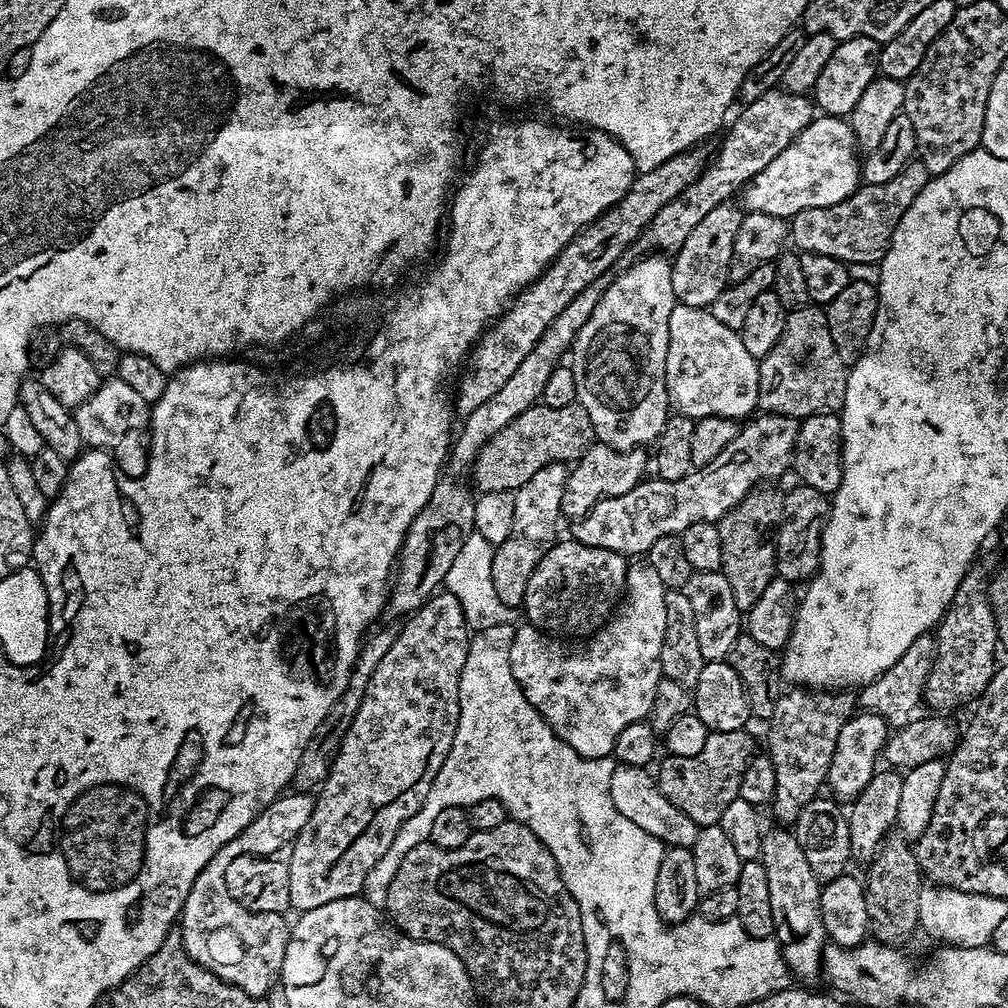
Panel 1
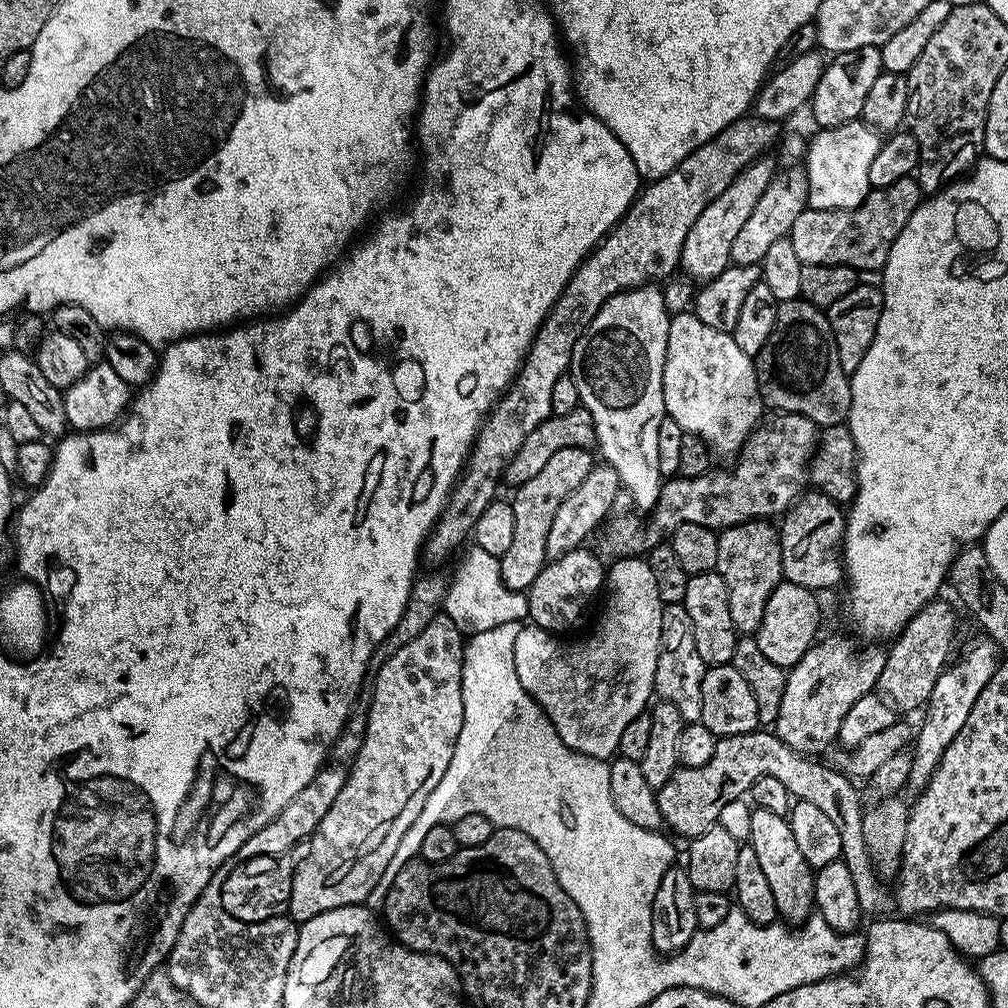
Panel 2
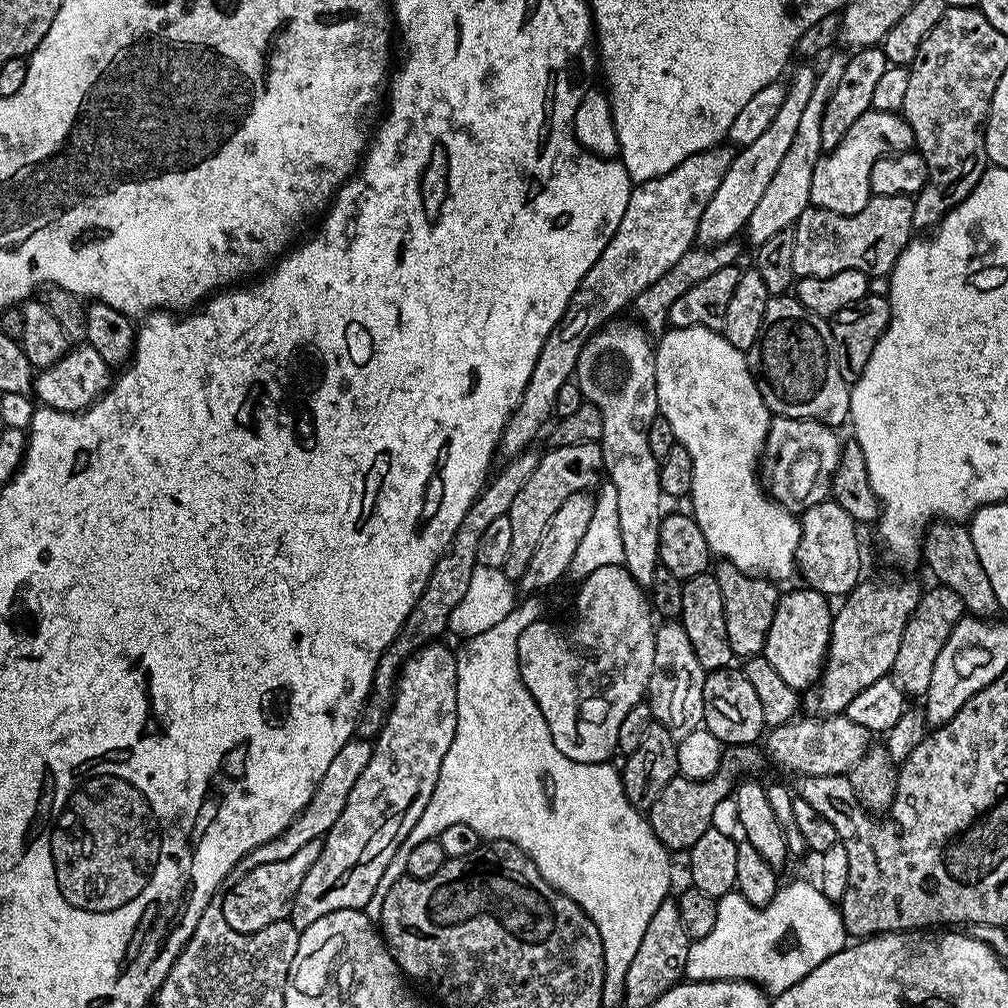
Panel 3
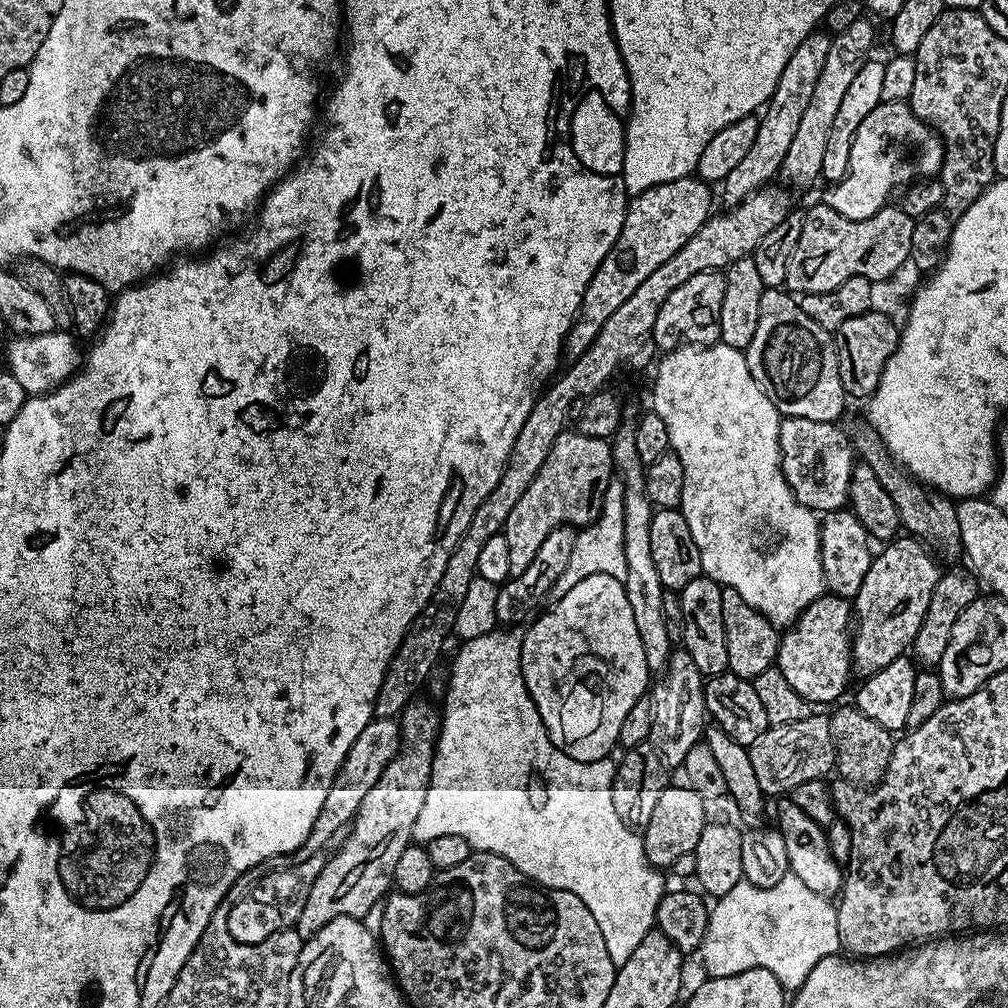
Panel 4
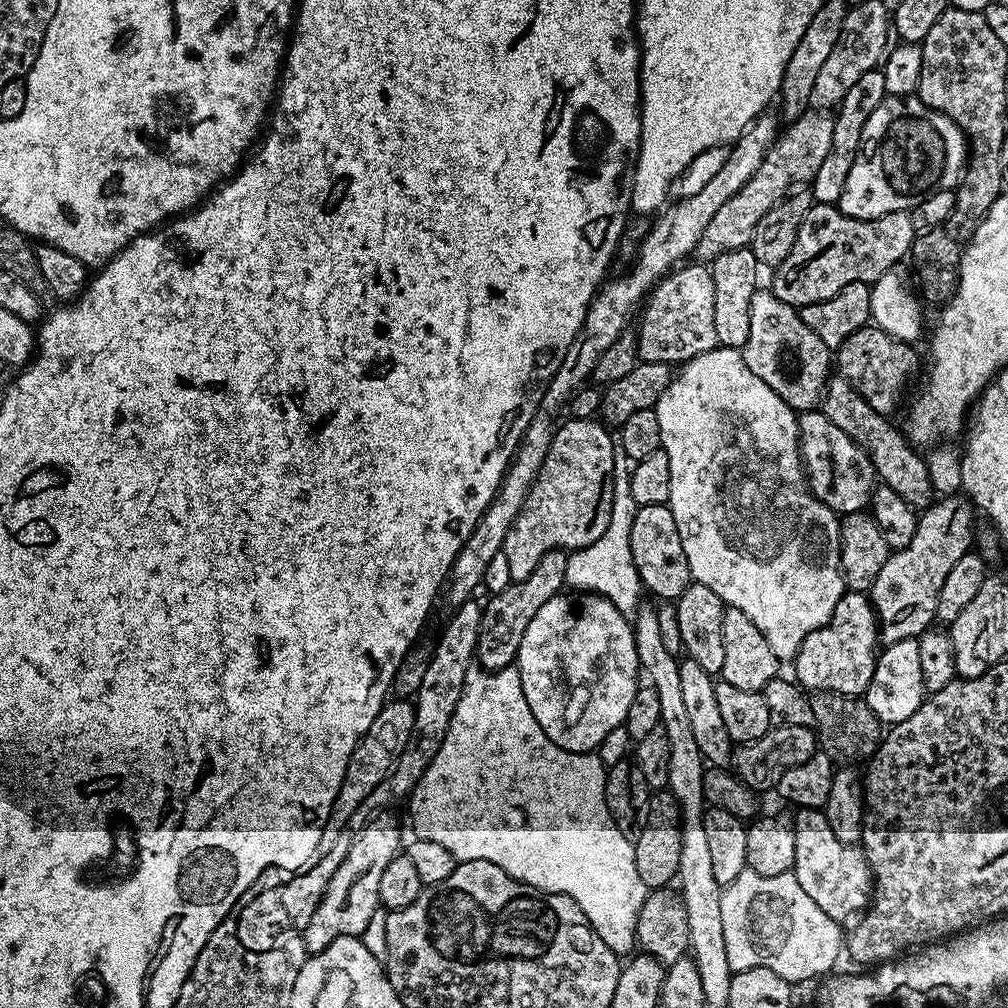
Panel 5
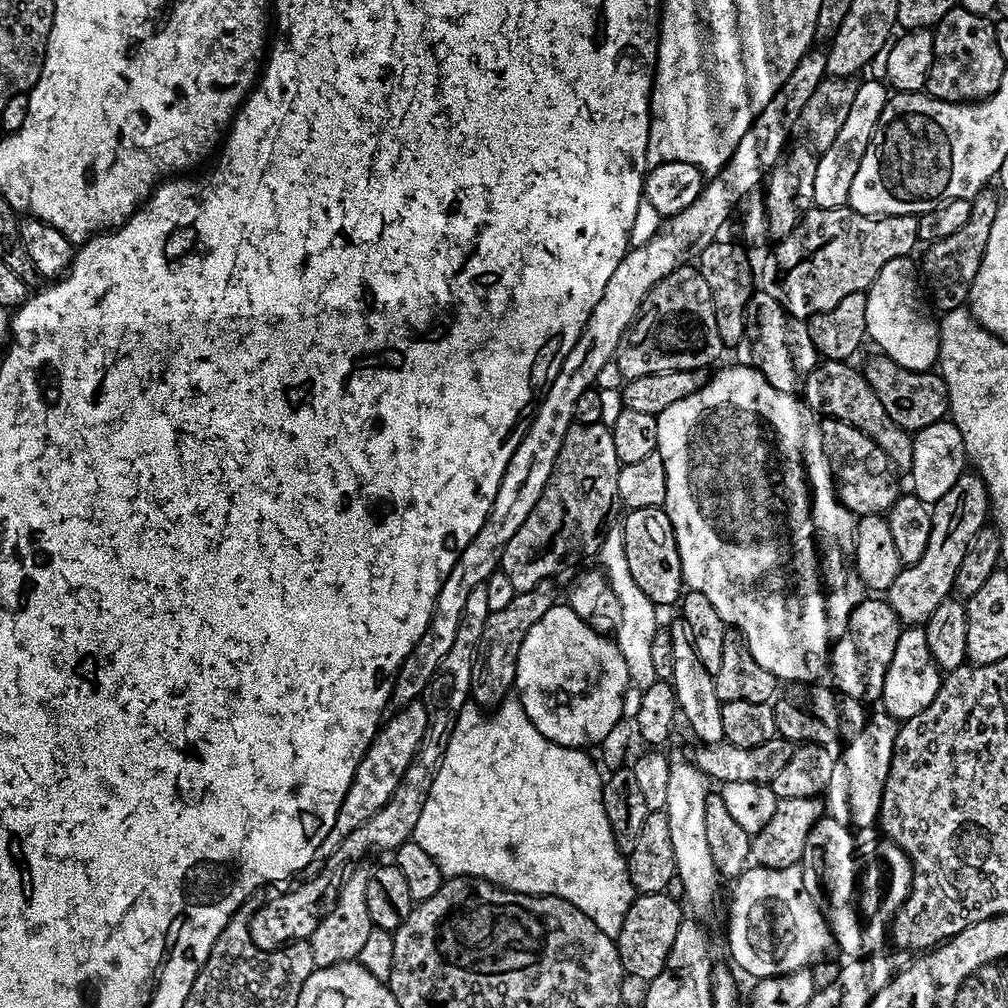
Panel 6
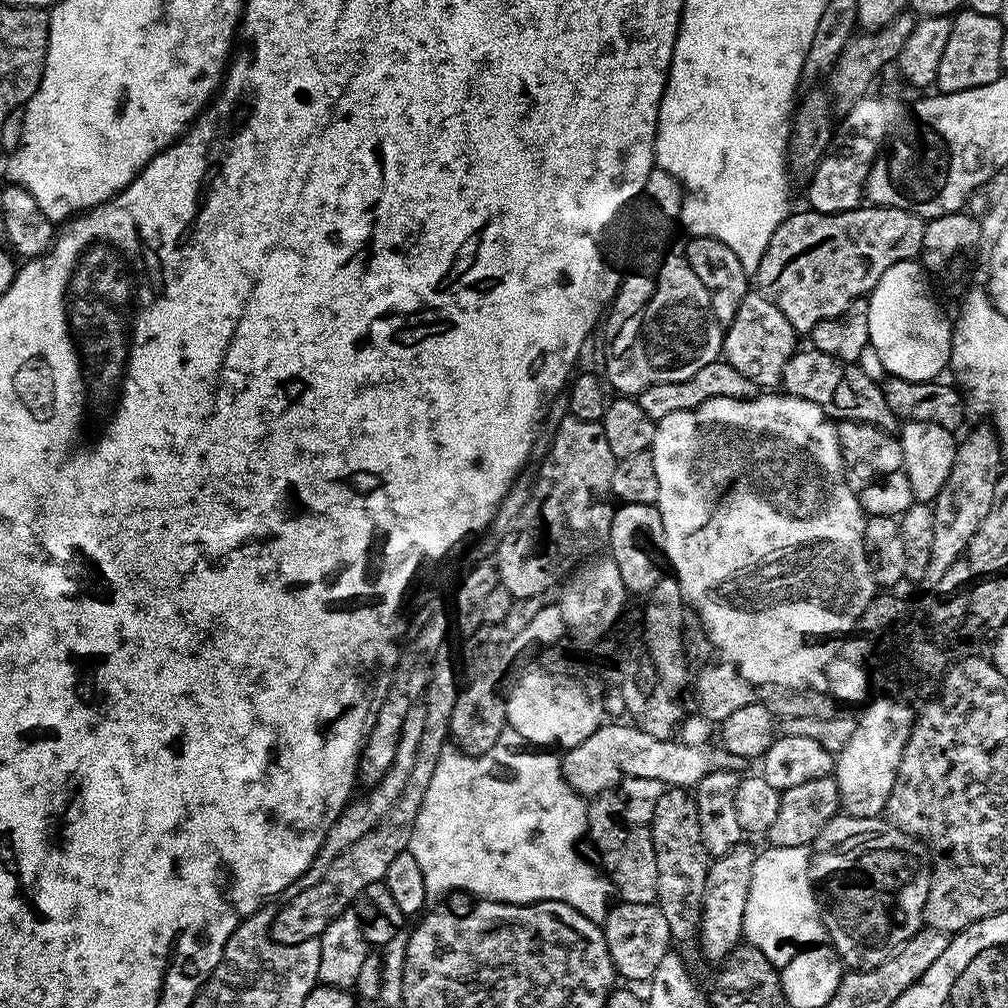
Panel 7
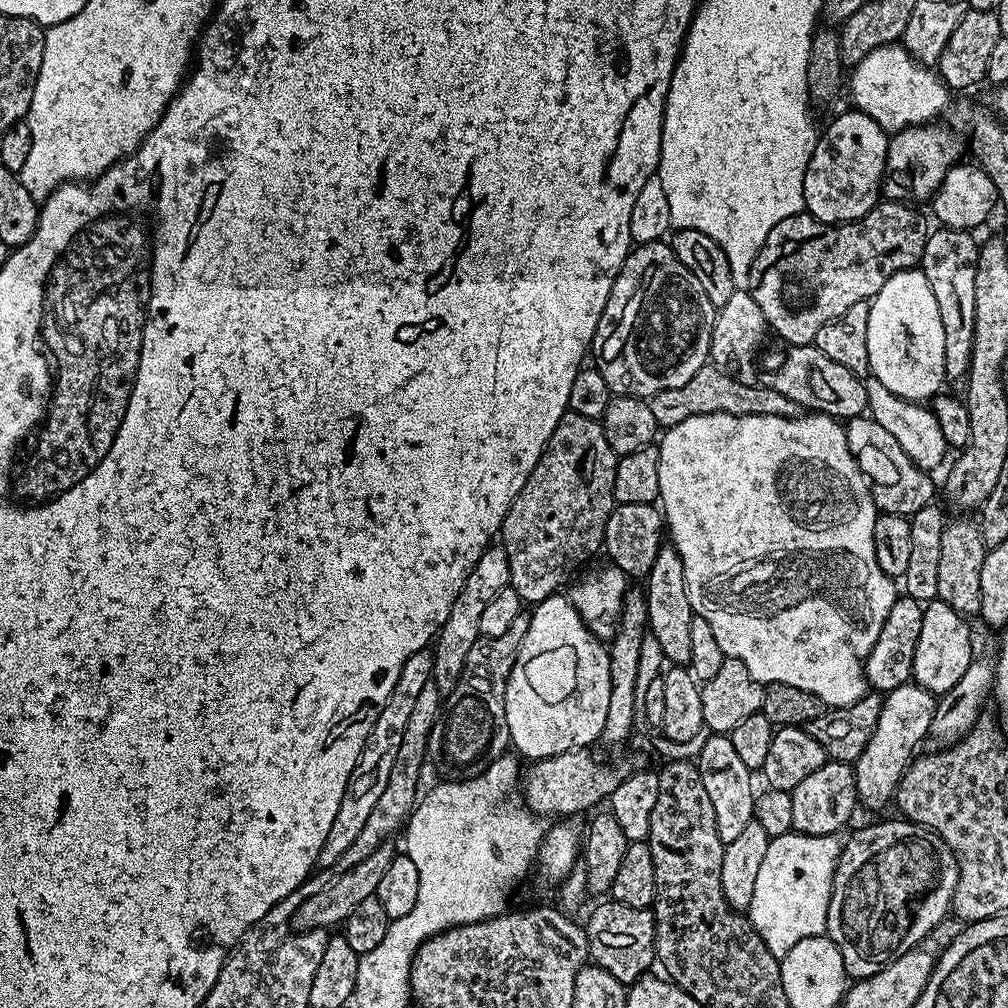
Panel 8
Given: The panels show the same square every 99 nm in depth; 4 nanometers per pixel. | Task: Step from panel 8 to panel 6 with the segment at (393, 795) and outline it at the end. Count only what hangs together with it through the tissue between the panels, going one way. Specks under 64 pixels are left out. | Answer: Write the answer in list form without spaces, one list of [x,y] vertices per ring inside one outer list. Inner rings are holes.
[[[423,699],[412,700],[408,704],[397,707],[395,711],[392,717],[389,715],[381,723],[372,745],[358,762],[354,770],[354,778],[346,790],[346,798],[342,798],[342,806],[338,806],[338,818],[334,818],[334,826],[330,826],[330,834],[322,838],[322,846],[314,850],[314,858],[306,869],[308,876],[316,876],[320,873],[320,867],[330,858],[330,854],[334,854],[338,846],[342,846],[342,838],[346,838],[350,830],[358,830],[362,822],[374,818],[374,814],[378,814],[378,810],[386,806],[394,790],[398,790],[398,782],[402,782],[402,774],[406,774],[406,766],[410,766],[414,758],[422,742],[422,734],[426,734],[428,711]]]

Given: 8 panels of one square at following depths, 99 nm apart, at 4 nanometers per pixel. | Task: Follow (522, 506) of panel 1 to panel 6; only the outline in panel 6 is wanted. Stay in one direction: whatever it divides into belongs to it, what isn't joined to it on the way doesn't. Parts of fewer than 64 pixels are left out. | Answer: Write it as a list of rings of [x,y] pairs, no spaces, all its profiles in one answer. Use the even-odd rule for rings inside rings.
[[[573,423],[566,434],[566,442],[562,442],[562,450],[558,450],[554,470],[546,482],[546,490],[542,490],[542,498],[538,498],[538,506],[534,506],[534,510],[530,510],[530,518],[526,518],[526,522],[518,526],[518,534],[514,534],[510,542],[506,542],[506,550],[500,559],[499,571],[510,578],[510,586],[514,586],[516,593],[530,590],[543,580],[552,580],[563,568],[599,553],[604,533],[610,527],[608,519],[612,516],[612,507],[617,507],[618,504],[616,495],[620,465],[618,454],[614,454],[612,429],[607,423]]]

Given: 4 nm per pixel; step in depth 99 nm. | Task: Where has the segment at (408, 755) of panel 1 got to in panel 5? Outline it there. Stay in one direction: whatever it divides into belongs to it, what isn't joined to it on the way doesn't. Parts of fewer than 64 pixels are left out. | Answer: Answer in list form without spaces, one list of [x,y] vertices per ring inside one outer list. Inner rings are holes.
[[[373,819],[361,832],[352,837],[350,854],[342,858],[342,866],[334,870],[334,878],[330,878],[330,886],[326,886],[326,894],[318,902],[318,910],[314,910],[314,918],[302,930],[304,948],[308,953],[321,952],[334,942],[334,938],[343,936],[361,937],[366,924],[376,908],[381,907],[378,898],[378,881],[390,858],[398,855],[402,848],[400,832],[392,820]]]

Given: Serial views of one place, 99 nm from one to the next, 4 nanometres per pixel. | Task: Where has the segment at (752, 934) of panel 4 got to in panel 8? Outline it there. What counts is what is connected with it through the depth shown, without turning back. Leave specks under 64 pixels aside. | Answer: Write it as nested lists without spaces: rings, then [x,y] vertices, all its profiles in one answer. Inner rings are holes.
[[[787,832],[773,836],[766,846],[766,859],[754,882],[754,902],[746,909],[754,930],[766,942],[766,950],[783,958],[802,938],[823,936],[828,931],[828,907],[832,893],[832,879],[840,857],[842,840],[839,835],[807,836],[801,832]]]

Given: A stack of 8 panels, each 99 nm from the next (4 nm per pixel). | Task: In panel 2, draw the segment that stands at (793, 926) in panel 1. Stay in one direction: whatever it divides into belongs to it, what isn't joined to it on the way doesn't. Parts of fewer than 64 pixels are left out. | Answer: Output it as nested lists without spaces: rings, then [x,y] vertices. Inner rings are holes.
[[[753,807],[747,843],[754,850],[762,870],[766,873],[770,891],[774,893],[774,906],[776,907],[777,917],[792,926],[803,925],[804,921],[813,915],[814,912],[814,905],[812,903],[814,898],[814,869],[808,865],[806,858],[802,858],[802,850],[798,850],[798,842],[794,838],[794,830],[790,830],[787,819],[778,814],[773,814],[771,810]]]

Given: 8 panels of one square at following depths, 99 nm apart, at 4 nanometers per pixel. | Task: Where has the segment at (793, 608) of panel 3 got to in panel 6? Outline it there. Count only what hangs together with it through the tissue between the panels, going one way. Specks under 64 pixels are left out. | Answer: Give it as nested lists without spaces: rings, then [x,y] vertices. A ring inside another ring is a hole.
[[[865,598],[850,614],[848,629],[833,643],[830,649],[831,683],[842,694],[858,698],[865,706],[875,705],[886,682],[886,670],[890,670],[890,658],[894,658],[894,646],[902,631],[900,619],[884,598]]]

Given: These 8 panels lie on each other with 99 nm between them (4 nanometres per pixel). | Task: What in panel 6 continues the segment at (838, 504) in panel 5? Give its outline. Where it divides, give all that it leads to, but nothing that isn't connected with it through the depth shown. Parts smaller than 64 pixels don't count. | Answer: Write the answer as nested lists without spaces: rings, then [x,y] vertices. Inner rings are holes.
[[[831,418],[821,419],[820,434],[822,436],[822,446],[826,452],[826,458],[832,467],[832,478],[836,482],[836,494],[839,496],[840,501],[857,518],[862,516],[879,516],[887,513],[888,508],[894,506],[894,502],[902,495],[902,487],[900,488],[899,482],[896,481],[898,472],[897,469],[892,467],[890,458],[886,458],[886,454],[882,449],[870,437],[862,434],[862,430],[858,430],[841,420],[833,420]]]

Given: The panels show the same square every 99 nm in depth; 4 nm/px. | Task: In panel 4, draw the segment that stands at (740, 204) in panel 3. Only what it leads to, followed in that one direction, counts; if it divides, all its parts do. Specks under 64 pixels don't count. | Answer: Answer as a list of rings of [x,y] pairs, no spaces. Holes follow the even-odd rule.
[[[817,30],[802,38],[802,42],[798,42],[798,50],[790,54],[790,62],[786,62],[782,78],[778,78],[778,86],[759,117],[754,143],[750,145],[746,158],[742,158],[742,162],[738,162],[738,166],[734,166],[734,170],[730,170],[730,174],[726,174],[722,181],[725,205],[741,204],[743,200],[750,198],[750,194],[771,185],[775,181],[772,179],[777,179],[780,163],[786,158],[786,150],[790,150],[790,142],[798,130],[798,121],[802,119],[802,113],[810,103],[810,97],[814,95],[814,85],[822,74],[831,41],[832,36],[827,31]]]

